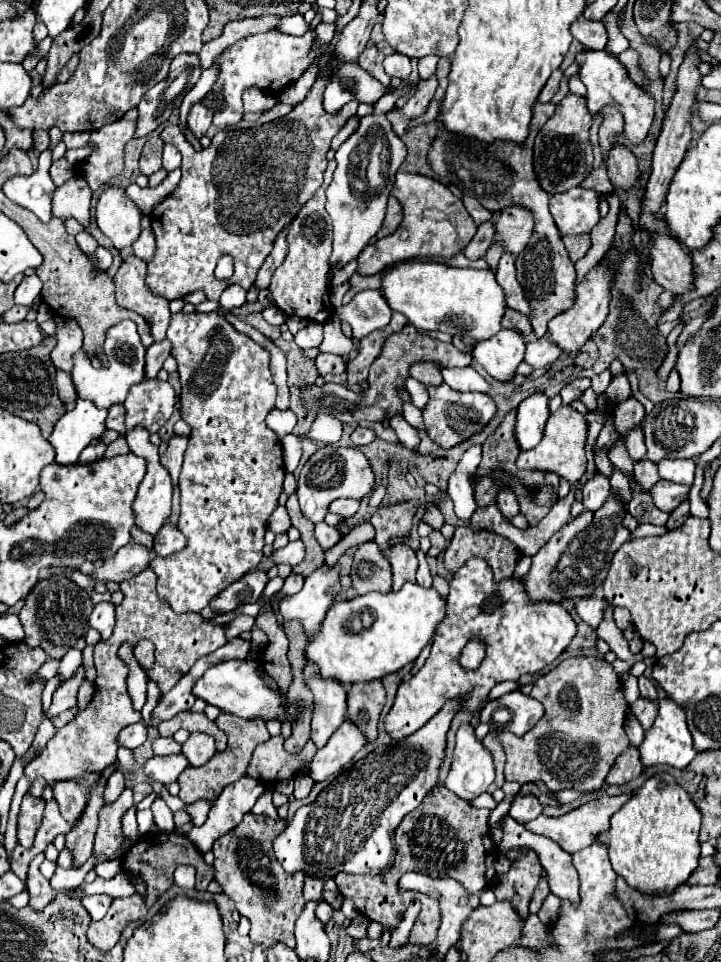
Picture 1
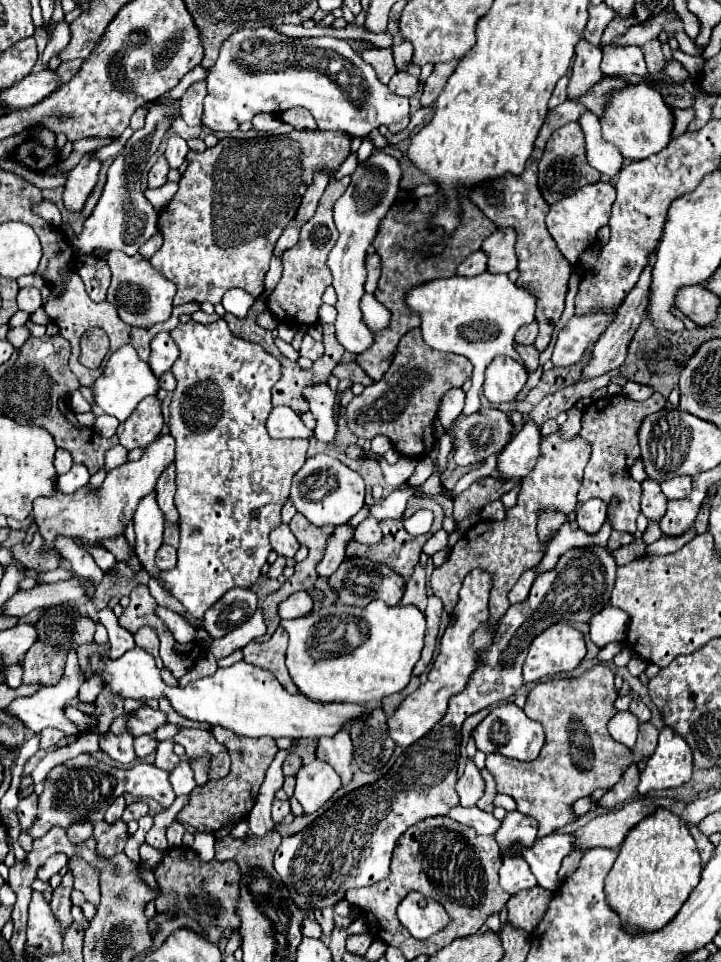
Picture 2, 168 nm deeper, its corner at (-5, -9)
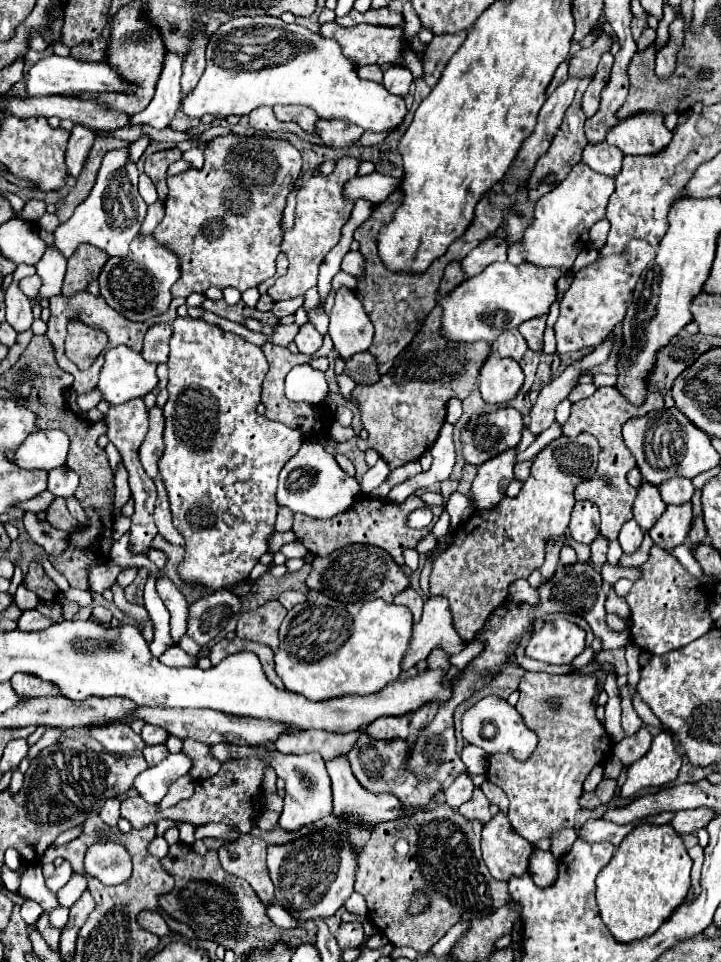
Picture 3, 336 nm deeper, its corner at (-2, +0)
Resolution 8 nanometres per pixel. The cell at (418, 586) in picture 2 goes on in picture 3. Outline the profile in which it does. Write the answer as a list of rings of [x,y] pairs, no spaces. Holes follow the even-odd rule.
[[[408,588],[408,590],[404,590],[402,594],[398,594],[396,598],[394,598],[394,604],[400,604],[400,606],[406,606],[410,612],[412,612],[412,618],[414,618],[414,622],[418,622],[420,620],[420,616],[422,616],[422,596],[418,594],[418,592],[414,592],[412,588]]]

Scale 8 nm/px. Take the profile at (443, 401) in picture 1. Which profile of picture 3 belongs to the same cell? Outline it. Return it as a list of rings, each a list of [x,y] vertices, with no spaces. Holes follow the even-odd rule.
[[[514,408],[474,416],[462,430],[462,454],[468,464],[480,466],[490,458],[516,448],[522,436],[522,414]]]

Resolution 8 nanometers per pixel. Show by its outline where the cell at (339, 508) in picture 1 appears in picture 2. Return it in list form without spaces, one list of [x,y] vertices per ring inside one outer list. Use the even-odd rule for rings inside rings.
[[[395,489],[389,497],[385,497],[383,501],[375,503],[369,507],[369,517],[375,517],[375,519],[385,519],[385,517],[391,517],[391,519],[399,519],[405,511],[405,505],[407,505],[407,499],[413,495],[411,489]]]

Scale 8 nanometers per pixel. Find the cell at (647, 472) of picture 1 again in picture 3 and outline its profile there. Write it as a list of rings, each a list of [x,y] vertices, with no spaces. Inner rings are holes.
[[[642,482],[642,486],[638,488],[638,496],[634,502],[634,520],[638,522],[638,526],[642,530],[650,530],[656,520],[662,516],[662,512],[666,510],[666,504],[660,498],[660,492],[656,486]]]

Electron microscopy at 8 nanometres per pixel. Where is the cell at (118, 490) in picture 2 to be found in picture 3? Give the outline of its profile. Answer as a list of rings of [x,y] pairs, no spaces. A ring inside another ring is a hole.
[[[154,406],[148,410],[150,416],[150,430],[140,446],[140,462],[144,466],[144,470],[148,472],[150,478],[154,478],[158,474],[158,460],[162,456],[162,446],[164,446],[164,416],[162,416],[162,408]]]

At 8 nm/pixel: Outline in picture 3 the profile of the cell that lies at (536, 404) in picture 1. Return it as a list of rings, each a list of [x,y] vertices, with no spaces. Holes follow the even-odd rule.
[[[512,448],[512,452],[504,452],[504,456],[496,456],[496,460],[478,466],[478,474],[470,490],[470,498],[478,512],[496,508],[498,502],[506,496],[506,488],[514,478],[514,464],[516,450]]]

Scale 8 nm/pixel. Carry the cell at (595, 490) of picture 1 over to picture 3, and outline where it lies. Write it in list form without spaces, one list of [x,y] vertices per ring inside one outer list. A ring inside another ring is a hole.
[[[576,502],[570,518],[568,532],[580,544],[592,544],[598,536],[600,514],[592,502]]]

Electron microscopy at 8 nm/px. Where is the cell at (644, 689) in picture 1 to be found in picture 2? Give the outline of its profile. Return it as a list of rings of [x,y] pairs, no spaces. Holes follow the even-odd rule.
[[[635,697],[635,699],[631,701],[629,711],[635,713],[635,715],[639,717],[639,721],[649,721],[649,719],[651,719],[651,711],[649,711],[649,707],[647,707],[639,697]]]

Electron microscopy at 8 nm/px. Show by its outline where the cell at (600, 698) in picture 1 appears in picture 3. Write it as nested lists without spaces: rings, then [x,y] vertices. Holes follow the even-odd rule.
[[[524,672],[518,692],[520,700],[516,710],[524,724],[536,732],[538,746],[524,762],[508,754],[492,756],[486,778],[500,786],[508,796],[508,818],[512,828],[528,842],[536,842],[548,838],[560,828],[574,826],[574,816],[580,810],[578,798],[582,794],[582,784],[596,764],[610,758],[612,742],[604,726],[598,722],[596,710],[590,702],[596,694],[594,674],[572,672],[566,676],[554,676],[544,672]],[[552,696],[560,698],[560,712],[552,712],[552,708],[544,704],[544,700]]]

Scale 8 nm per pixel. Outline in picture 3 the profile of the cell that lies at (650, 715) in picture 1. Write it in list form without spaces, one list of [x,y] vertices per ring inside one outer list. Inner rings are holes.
[[[642,726],[642,728],[636,732],[636,736],[624,738],[624,740],[620,740],[620,742],[616,744],[616,758],[618,758],[622,764],[630,766],[632,762],[640,760],[640,758],[650,750],[650,744],[652,744],[652,736],[650,736],[650,732]]]

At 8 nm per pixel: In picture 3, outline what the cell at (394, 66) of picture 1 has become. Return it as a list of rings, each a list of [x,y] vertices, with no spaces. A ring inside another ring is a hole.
[[[390,66],[386,72],[384,72],[384,88],[390,92],[390,94],[396,94],[396,96],[406,96],[408,90],[410,90],[410,84],[412,84],[412,74],[408,68],[404,66]]]

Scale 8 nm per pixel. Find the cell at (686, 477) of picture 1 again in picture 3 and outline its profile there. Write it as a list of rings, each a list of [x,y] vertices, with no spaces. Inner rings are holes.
[[[678,476],[678,478],[666,480],[660,486],[660,494],[662,494],[662,500],[666,504],[686,504],[686,502],[690,502],[694,488],[692,488],[690,480],[684,480]]]

